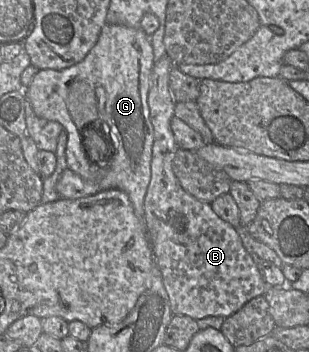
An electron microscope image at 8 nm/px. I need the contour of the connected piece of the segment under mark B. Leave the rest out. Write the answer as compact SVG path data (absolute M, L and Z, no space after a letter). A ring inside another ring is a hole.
M165 55L155 62L150 75L148 106L154 143L143 221L172 315L186 315L194 320L208 316L226 318L249 300L264 295L268 285L236 229L221 219L209 203L187 193L173 172L172 162L179 149L170 127L176 103L169 89L169 73L173 66Z

